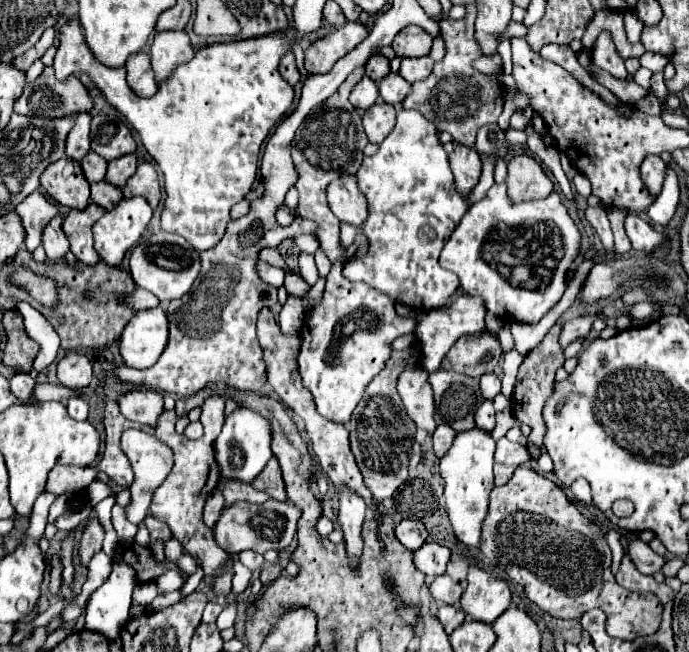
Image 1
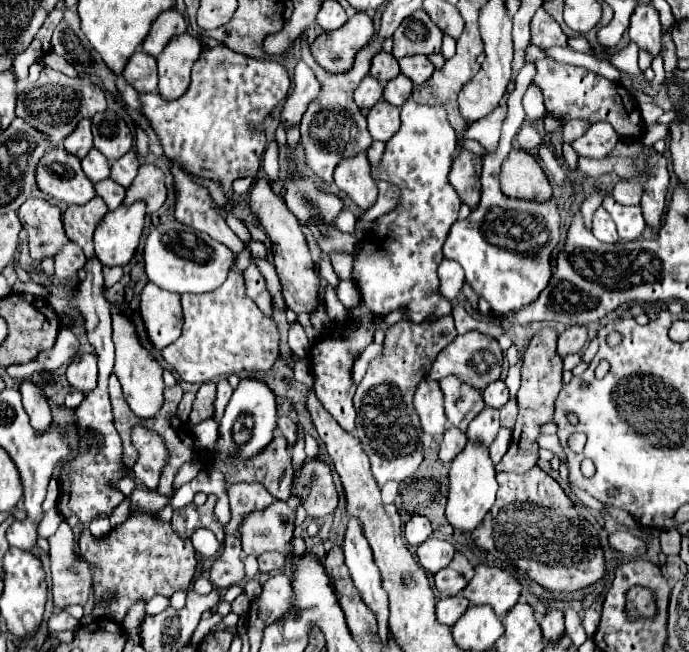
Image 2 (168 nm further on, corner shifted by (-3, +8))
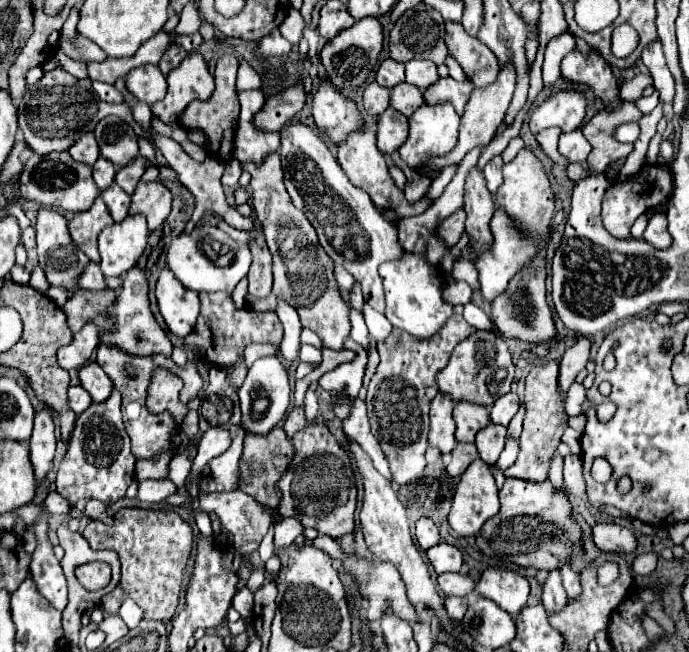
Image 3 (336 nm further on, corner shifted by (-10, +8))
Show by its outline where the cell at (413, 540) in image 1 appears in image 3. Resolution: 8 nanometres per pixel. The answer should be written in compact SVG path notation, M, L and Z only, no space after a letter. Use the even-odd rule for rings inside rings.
M422 518L416 522L416 540L420 544L422 550L428 550L432 546L436 546L440 542L440 534L438 534L438 528L432 520L428 518Z

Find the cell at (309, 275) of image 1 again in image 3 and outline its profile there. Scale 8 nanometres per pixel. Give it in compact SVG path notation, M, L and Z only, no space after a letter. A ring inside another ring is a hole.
M350 338L344 343L345 349L351 349L358 352L358 356L352 362L340 364L338 368L330 370L328 374L324 374L320 378L320 388L332 392L332 394L348 394L352 398L358 396L358 390L362 388L362 378L366 372L366 364L368 364L368 356L366 352L360 348Z

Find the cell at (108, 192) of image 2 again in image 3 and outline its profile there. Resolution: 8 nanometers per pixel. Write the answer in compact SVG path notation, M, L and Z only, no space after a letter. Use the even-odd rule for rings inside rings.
M112 184L110 188L106 188L102 192L102 200L106 202L110 216L114 218L114 222L120 222L128 216L128 208L130 208L130 196L116 184Z

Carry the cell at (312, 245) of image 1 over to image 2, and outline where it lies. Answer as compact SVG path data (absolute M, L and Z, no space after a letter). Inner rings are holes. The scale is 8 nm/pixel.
M321 252L321 262L319 262L319 274L329 282L333 284L333 288L337 288L337 274L333 272L331 268L331 262L329 262L329 256L325 256L325 252Z

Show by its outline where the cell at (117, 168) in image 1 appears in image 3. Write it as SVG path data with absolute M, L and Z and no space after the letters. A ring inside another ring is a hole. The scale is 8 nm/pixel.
M138 156L136 160L132 160L132 164L120 168L120 170L116 172L114 182L116 182L126 194L132 194L134 188L136 188L136 184L140 182L140 176L144 174L146 168L148 168L148 160L146 160L144 156Z

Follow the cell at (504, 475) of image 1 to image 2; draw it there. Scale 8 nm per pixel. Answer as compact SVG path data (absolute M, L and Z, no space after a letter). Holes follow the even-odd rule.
M553 328L539 330L523 356L523 368L521 368L521 388L517 392L517 404L519 414L517 422L513 426L513 436L509 442L509 450L501 458L501 462L495 466L497 472L527 472L537 462L537 436L539 426L553 420L553 402L561 390L561 370L563 362L561 356L557 356L557 332Z

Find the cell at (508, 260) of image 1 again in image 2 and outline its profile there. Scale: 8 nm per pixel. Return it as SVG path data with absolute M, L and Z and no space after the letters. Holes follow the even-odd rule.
M527 64L521 68L521 74L517 74L515 90L511 92L507 104L509 112L501 128L501 140L495 154L483 158L483 174L481 174L481 200L477 208L465 218L457 220L451 230L449 238L443 246L443 256L449 260L455 260L465 270L467 284L485 298L493 312L505 314L521 310L523 306L537 300L537 296L543 292L543 288L549 284L553 268L551 268L551 252L557 248L561 240L561 216L559 216L559 204L551 196L549 200L517 200L509 198L501 192L499 174L501 174L501 162L511 150L511 140L519 132L525 112L521 106L521 98L525 90L529 88L529 80L533 78L535 70Z

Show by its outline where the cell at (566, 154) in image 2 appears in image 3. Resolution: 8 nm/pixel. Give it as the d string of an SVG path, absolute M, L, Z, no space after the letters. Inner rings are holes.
M551 127L535 135L537 142L549 158L560 166L568 166L568 161L558 152L558 140L562 131L558 127Z

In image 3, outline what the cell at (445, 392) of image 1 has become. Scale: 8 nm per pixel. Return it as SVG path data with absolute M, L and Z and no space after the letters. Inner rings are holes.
M458 402L454 406L454 422L456 422L456 440L472 444L476 432L490 424L488 408L472 402Z

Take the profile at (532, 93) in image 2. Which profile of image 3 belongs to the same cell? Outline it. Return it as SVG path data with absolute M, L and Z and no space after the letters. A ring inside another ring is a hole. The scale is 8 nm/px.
M562 32L560 36L552 38L548 44L546 44L546 56L544 56L544 84L546 86L552 86L556 82L556 68L560 68L560 62L562 58L572 52L576 48L574 44L574 36L570 32Z

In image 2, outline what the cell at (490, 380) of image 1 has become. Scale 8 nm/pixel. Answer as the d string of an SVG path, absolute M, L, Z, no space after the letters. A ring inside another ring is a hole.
M495 380L493 384L489 384L489 388L483 390L483 400L485 400L485 406L489 408L501 408L509 400L509 390L505 382Z

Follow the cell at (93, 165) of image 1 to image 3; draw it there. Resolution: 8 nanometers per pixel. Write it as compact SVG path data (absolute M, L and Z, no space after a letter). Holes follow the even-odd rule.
M102 156L96 160L96 164L92 166L92 178L96 182L96 186L102 190L106 190L112 182L114 182L114 174L116 174L116 168L112 162L104 160Z

